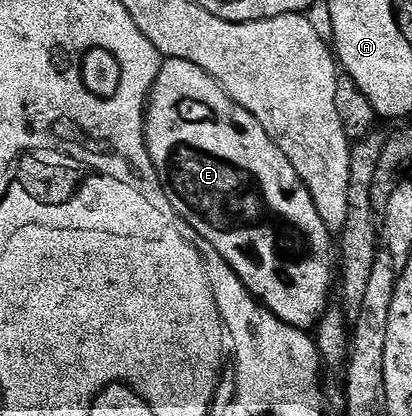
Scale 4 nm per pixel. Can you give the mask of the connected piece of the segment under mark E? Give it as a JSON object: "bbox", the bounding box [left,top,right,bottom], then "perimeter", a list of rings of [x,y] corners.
{"bbox":[144,59,338,329],"perimeter":[[[165,59],[148,94],[144,144],[160,175],[166,198],[170,198],[170,206],[222,254],[249,294],[282,322],[295,328],[315,329],[320,317],[329,311],[328,299],[338,280],[334,232],[322,222],[322,214],[318,214],[310,190],[298,178],[298,170],[278,150],[270,134],[262,130],[258,118],[231,100],[222,85],[202,70],[202,66],[194,66],[189,60]]]}

